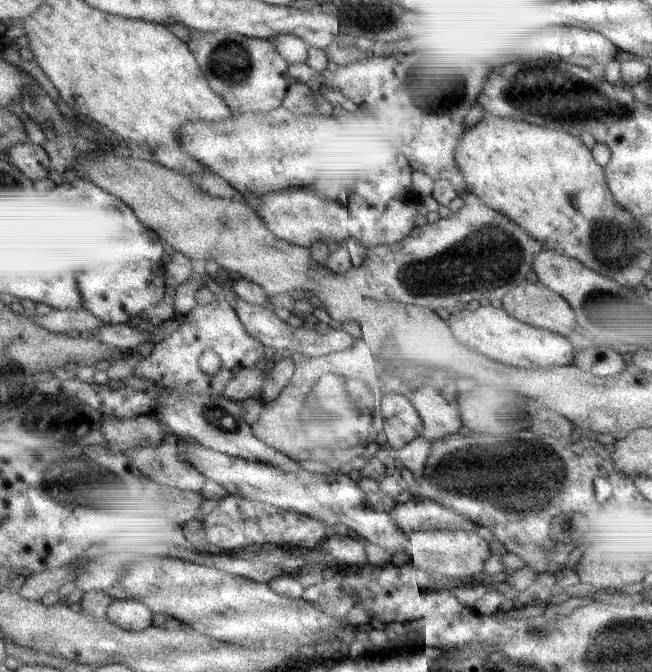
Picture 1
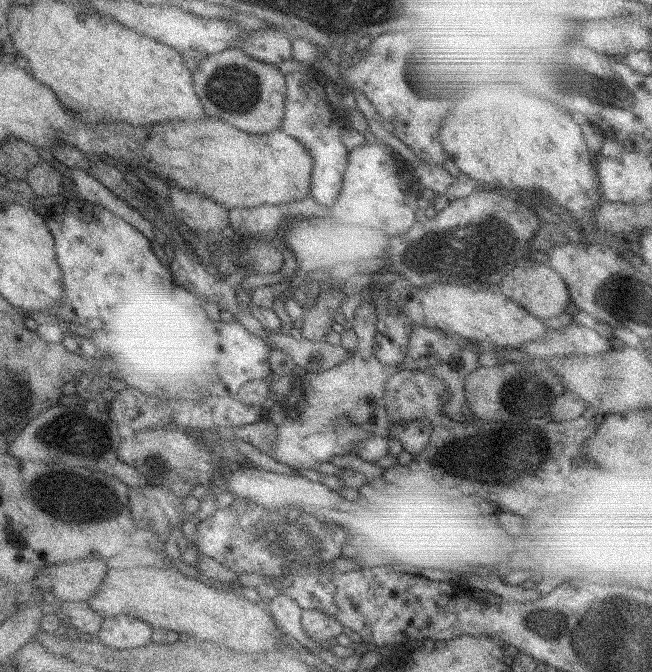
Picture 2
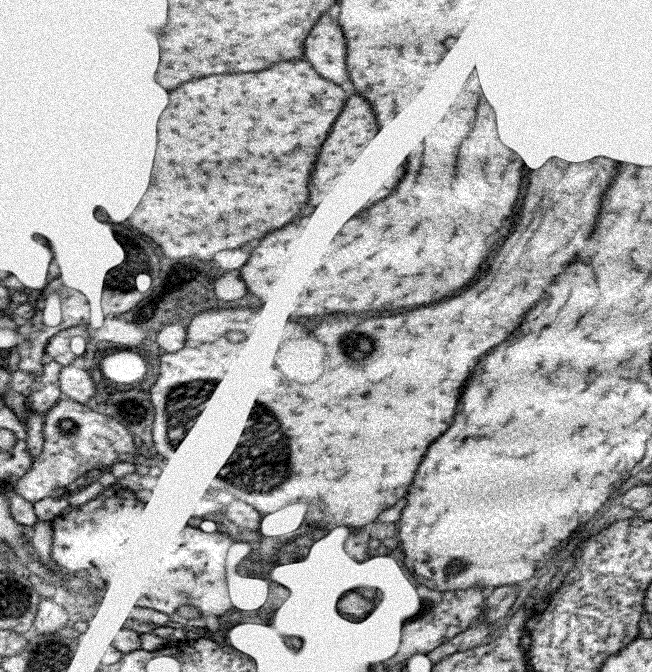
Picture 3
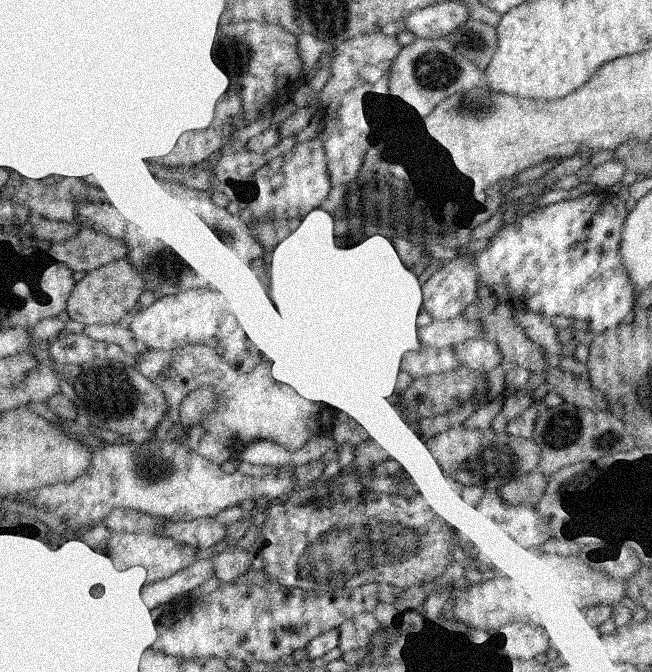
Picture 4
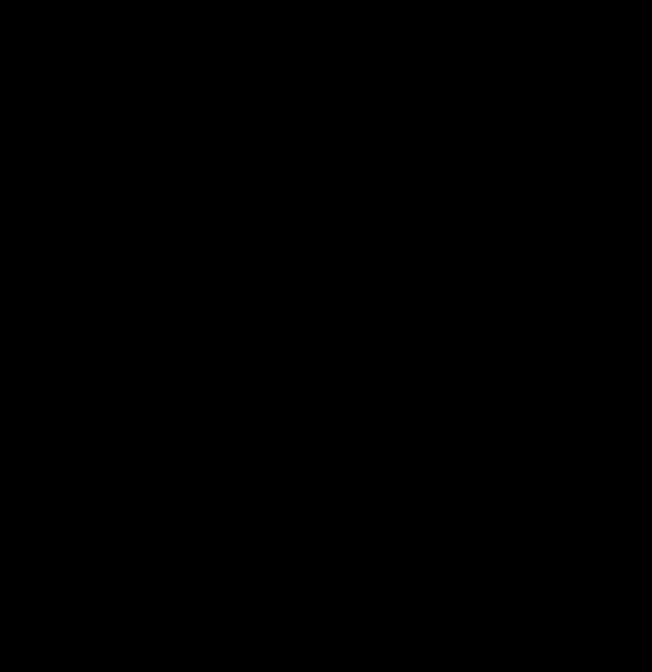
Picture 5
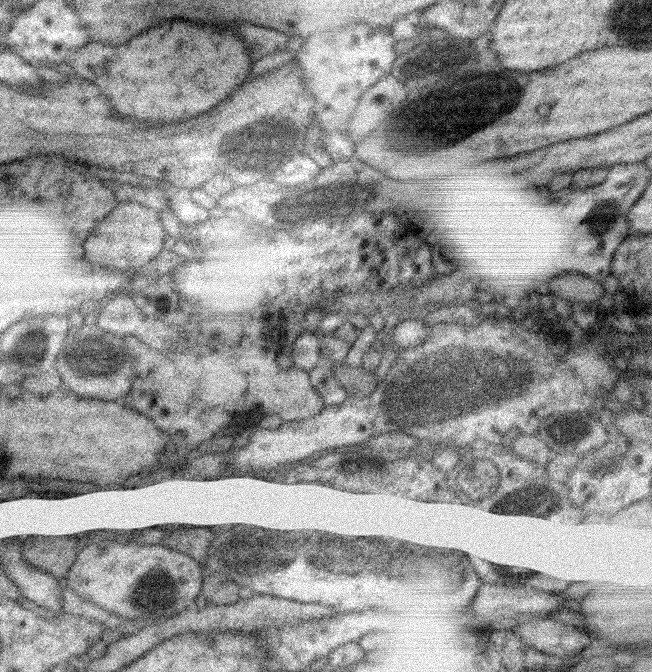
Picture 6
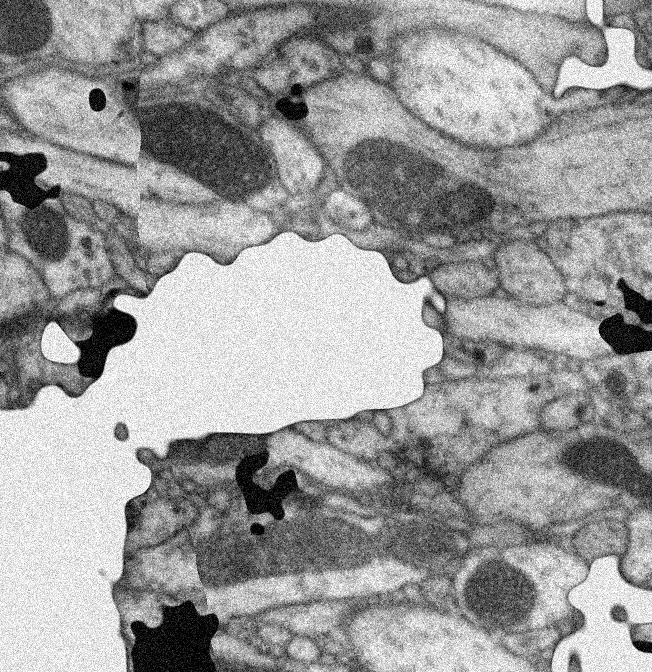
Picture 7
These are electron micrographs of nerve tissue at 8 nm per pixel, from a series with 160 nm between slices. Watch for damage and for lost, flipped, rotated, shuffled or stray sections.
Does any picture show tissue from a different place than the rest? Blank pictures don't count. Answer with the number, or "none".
3

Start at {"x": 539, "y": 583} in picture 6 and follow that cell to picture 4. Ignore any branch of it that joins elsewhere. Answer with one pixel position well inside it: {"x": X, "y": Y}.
{"x": 515, "y": 527}

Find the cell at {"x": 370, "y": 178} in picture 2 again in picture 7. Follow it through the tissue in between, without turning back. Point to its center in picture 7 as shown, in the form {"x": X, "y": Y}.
{"x": 347, "y": 210}

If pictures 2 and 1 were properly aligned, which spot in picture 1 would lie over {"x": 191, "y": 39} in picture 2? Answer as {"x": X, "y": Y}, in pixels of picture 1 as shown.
{"x": 190, "y": 24}

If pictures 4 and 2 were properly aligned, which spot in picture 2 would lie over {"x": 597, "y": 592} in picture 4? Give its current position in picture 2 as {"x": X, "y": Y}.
{"x": 67, "y": 603}

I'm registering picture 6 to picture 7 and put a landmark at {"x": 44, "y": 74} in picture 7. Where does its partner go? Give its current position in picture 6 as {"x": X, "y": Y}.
{"x": 606, "y": 67}

